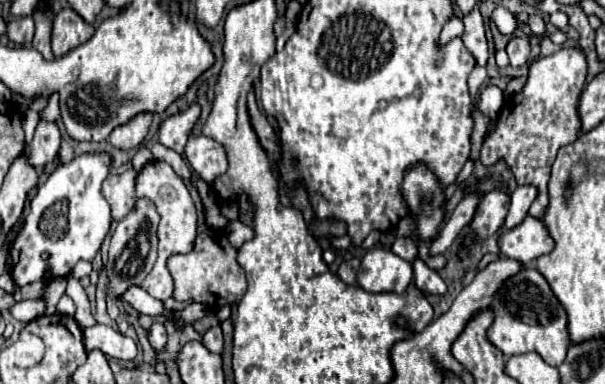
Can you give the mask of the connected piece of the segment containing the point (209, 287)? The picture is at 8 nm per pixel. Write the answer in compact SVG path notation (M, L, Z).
M215 228L199 232L193 250L187 254L173 254L167 260L167 268L175 282L173 292L175 300L185 302L193 300L205 302L209 306L223 306L223 304L237 304L247 290L245 274L237 264L237 250L229 244L225 232L219 232Z

